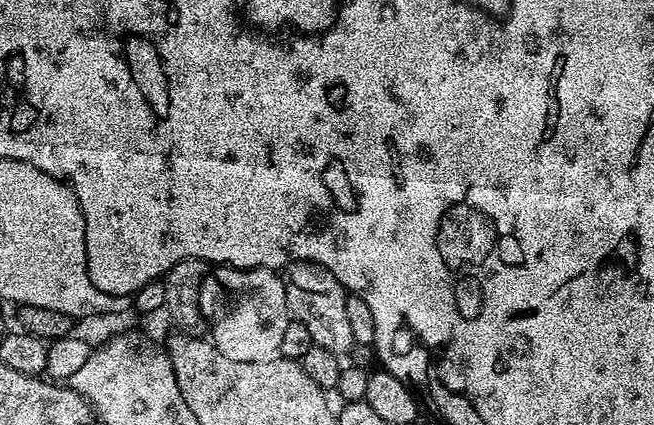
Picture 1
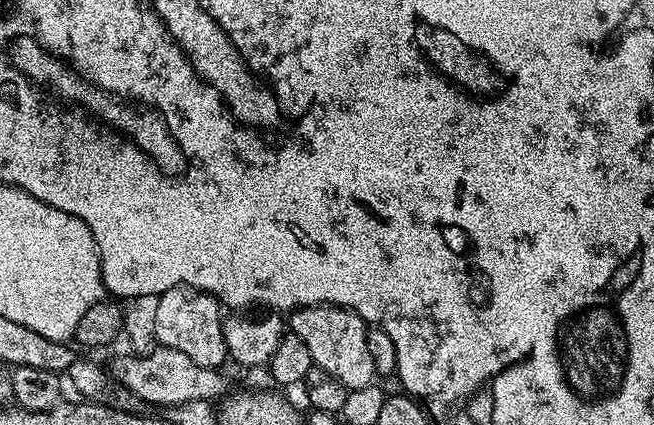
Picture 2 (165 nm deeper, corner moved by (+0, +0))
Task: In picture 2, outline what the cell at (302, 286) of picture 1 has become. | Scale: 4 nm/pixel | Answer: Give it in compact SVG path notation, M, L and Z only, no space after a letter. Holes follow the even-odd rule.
M311 304L309 308L295 309L287 317L286 324L291 332L302 338L302 342L306 342L313 365L334 374L342 386L351 390L365 387L377 379L374 362L366 346L369 325L357 312L337 308L335 304Z

